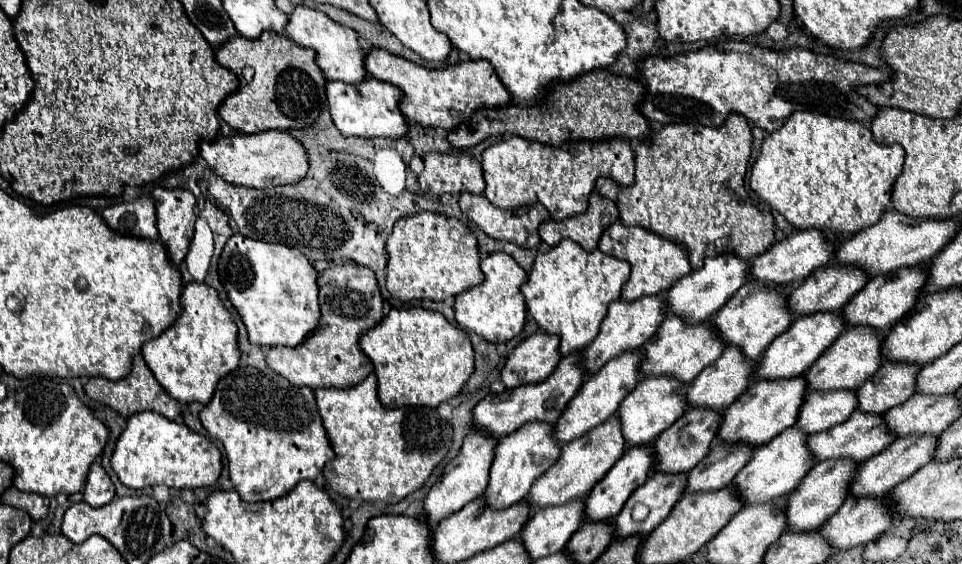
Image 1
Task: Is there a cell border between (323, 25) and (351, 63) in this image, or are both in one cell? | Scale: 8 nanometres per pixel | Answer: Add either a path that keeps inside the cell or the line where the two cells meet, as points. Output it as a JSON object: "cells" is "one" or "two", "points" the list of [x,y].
{"cells":"one","points":[[326,38]]}

